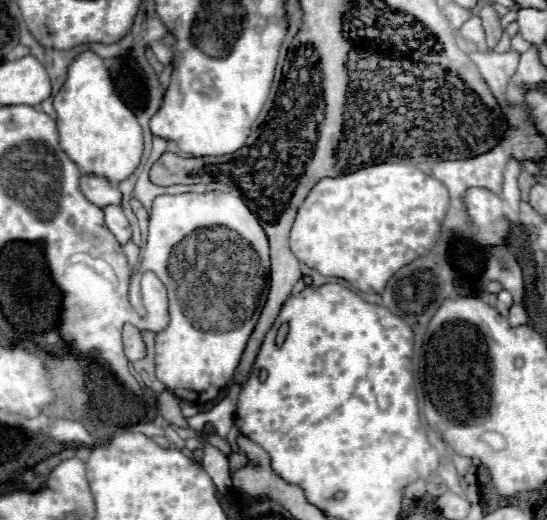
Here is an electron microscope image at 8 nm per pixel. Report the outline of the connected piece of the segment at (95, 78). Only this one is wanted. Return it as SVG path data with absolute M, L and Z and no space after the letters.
M85 50L67 68L67 78L53 98L61 148L85 174L97 174L111 182L129 178L143 154L143 134L135 114L117 96L111 74L99 54Z

